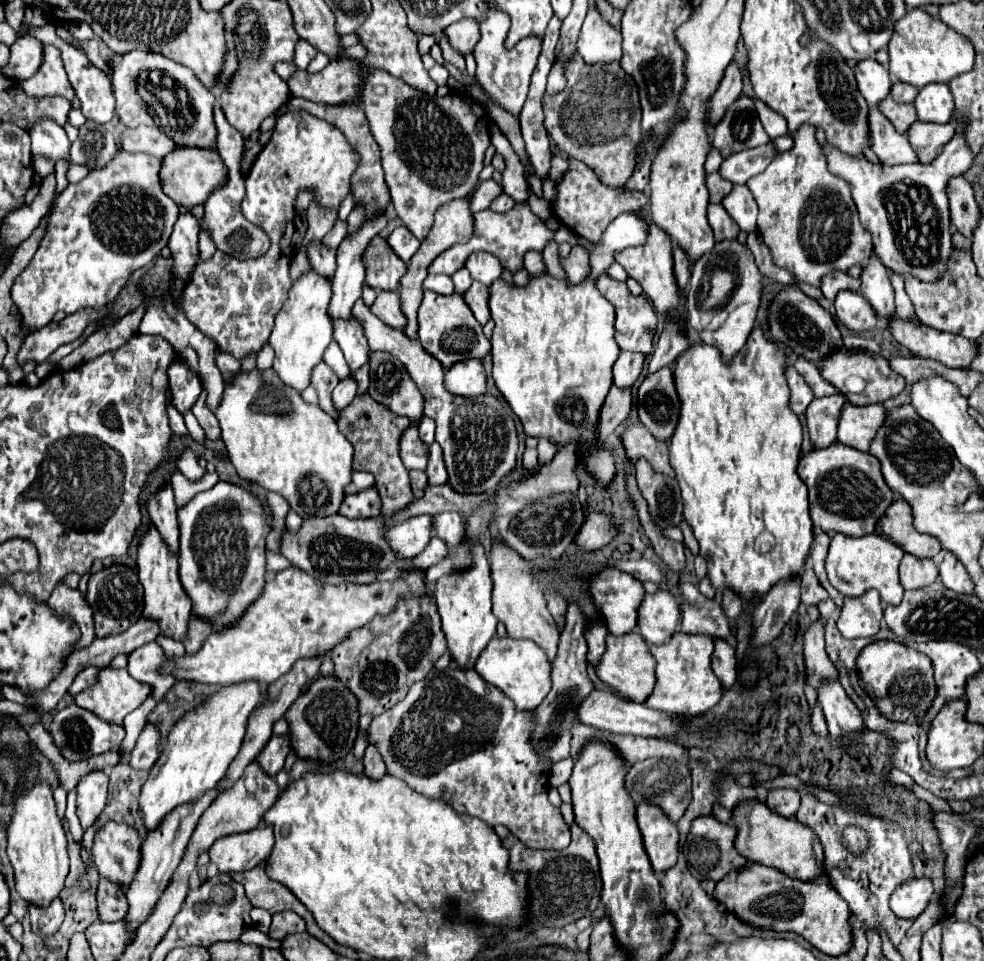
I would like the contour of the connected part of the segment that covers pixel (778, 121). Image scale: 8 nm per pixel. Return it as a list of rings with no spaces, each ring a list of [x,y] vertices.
[[[755,98],[755,108],[757,108],[757,116],[759,116],[765,132],[771,138],[787,134],[787,124],[785,124],[783,116],[777,116],[777,112],[773,112],[771,108],[765,108],[765,104],[761,104],[761,100],[757,100],[757,98]]]

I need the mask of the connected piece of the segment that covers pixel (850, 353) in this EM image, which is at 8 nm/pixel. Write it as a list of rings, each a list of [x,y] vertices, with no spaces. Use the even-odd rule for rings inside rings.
[[[837,348],[829,356],[823,356],[819,360],[821,366],[821,376],[829,384],[833,384],[851,404],[873,404],[873,402],[883,402],[891,396],[897,396],[905,388],[905,380],[889,368],[889,362],[871,352],[861,352],[861,350],[845,350]],[[857,384],[857,386],[855,386]]]

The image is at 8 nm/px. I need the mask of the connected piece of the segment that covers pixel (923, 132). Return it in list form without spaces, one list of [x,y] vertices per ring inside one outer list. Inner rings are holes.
[[[917,120],[909,128],[907,138],[909,138],[909,144],[915,150],[919,162],[927,164],[927,162],[937,158],[939,148],[945,146],[951,140],[953,132],[955,132],[953,122],[947,122],[947,124],[927,124],[927,122],[919,122]]]

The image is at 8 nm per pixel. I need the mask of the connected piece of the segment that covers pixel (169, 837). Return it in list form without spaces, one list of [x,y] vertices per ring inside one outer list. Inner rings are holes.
[[[215,790],[207,792],[201,800],[193,802],[193,804],[185,804],[185,808],[181,806],[181,808],[173,810],[169,816],[165,816],[165,820],[161,822],[161,826],[157,830],[149,832],[149,836],[141,844],[141,864],[139,864],[129,888],[125,888],[125,896],[127,896],[127,904],[129,904],[125,922],[127,922],[129,934],[135,934],[137,928],[149,918],[149,912],[153,912],[153,904],[157,904],[157,896],[161,896],[161,892],[165,892],[165,888],[169,886],[169,880],[173,878],[173,872],[177,870],[177,864],[181,864],[181,860],[185,856],[185,848],[191,840],[197,820],[211,806],[213,798],[215,798]]]

